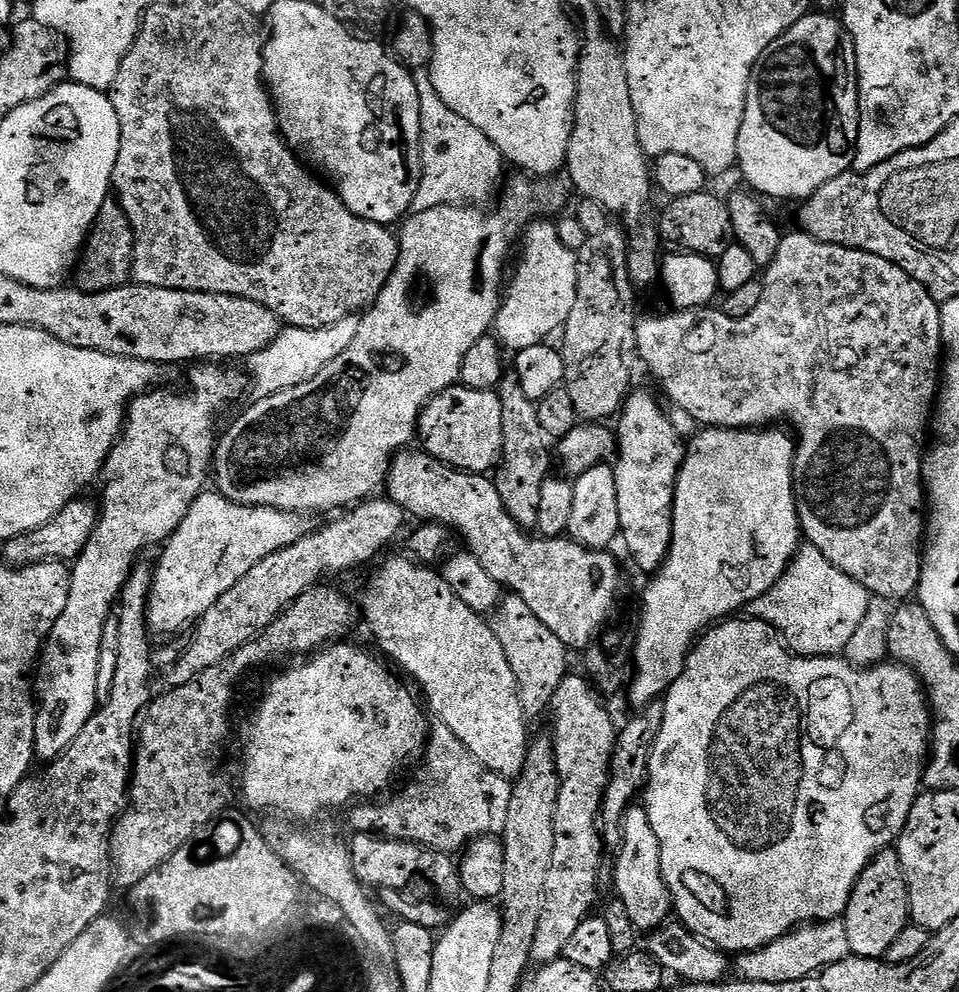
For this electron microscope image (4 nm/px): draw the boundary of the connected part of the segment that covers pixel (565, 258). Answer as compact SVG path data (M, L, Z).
M538 218L531 222L522 234L524 250L522 258L516 268L516 272L509 279L503 298L496 315L494 332L501 345L512 352L521 352L545 343L555 331L563 327L563 324L570 316L571 307L577 298L577 258L576 253L569 250L561 240L559 227L549 219Z

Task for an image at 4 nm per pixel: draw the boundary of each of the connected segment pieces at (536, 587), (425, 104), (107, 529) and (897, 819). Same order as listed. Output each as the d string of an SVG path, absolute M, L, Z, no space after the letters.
M401 450L392 457L386 481L387 499L393 500L409 517L417 516L417 521L443 524L455 535L457 532L464 539L463 547L472 552L478 562L482 562L482 570L490 574L492 581L503 586L511 595L522 598L538 621L560 639L568 650L587 648L613 615L612 607L620 592L620 568L611 556L613 553L587 548L571 538L537 538L526 534L525 529L516 524L514 518L510 518L506 506L502 506L502 494L498 494L495 479L479 472L459 471L423 450L412 451Z
M428 68L415 69L412 77L418 90L420 115L420 181L418 194L414 194L412 212L447 204L483 205L483 200L490 199L492 195L495 197L501 187L500 175L506 169L504 157L494 142L490 142L490 138L478 130L478 126L454 114L454 110L450 110L450 106L438 98L438 90L434 90L432 74Z
M204 362L189 374L188 380L192 383L192 388L188 388L185 392L171 392L165 386L157 387L155 390L149 390L135 397L132 403L126 409L124 418L124 426L120 429L120 437L116 439L116 443L112 445L108 459L104 461L102 469L102 480L104 484L104 504L99 505L100 517L96 519L94 530L90 534L90 538L86 542L86 546L80 551L74 563L71 565L70 571L70 598L66 598L66 610L62 610L62 614L58 618L58 622L54 622L54 626L50 630L48 639L45 640L43 649L38 661L38 675L34 680L34 692L38 697L39 704L36 709L36 756L44 762L51 762L62 754L62 750L66 750L66 746L70 746L70 742L74 742L74 738L78 738L78 734L82 734L82 726L86 726L86 722L92 715L95 714L98 707L96 701L95 690L97 687L98 677L98 654L101 649L101 641L105 625L110 622L110 617L113 615L114 609L117 607L120 599L120 591L124 588L126 578L136 567L141 559L140 551L147 544L163 545L172 532L175 531L178 525L182 522L182 518L186 518L186 514L190 510L190 506L196 501L201 492L205 491L207 482L210 480L210 469L214 464L214 449L218 443L218 428L216 432L216 412L220 412L228 403L234 399L240 390L240 380L233 374L232 371L226 370L216 362Z
M728 618L723 622L707 629L699 637L698 643L688 653L688 660L684 663L684 669L672 687L668 689L663 697L664 717L662 718L662 730L658 734L658 742L652 747L652 757L648 767L648 782L646 791L642 796L642 803L648 809L650 826L654 826L654 834L658 834L658 846L662 858L662 874L672 891L672 906L679 923L690 929L695 936L713 944L725 954L739 954L742 952L753 952L778 938L782 938L787 932L800 927L801 924L815 924L826 920L835 920L843 917L846 906L850 902L850 894L854 890L857 878L866 870L868 863L877 856L883 848L890 848L900 839L900 831L906 826L906 818L910 814L912 804L916 797L921 795L922 781L924 779L924 766L926 757L930 752L930 709L926 699L926 693L921 685L920 679L916 677L904 665L895 662L881 662L871 666L857 666L848 663L840 656L798 656L793 654L778 639L777 633L769 628L766 622L743 618Z

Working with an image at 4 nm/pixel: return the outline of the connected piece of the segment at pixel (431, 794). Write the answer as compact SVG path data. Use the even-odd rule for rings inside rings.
M437 723L429 731L419 764L416 777L393 800L388 800L385 804L360 802L347 813L348 824L353 828L353 833L382 836L386 840L405 840L411 844L420 844L423 848L449 854L459 853L474 840L503 833L506 814L510 810L513 781L482 766L482 762L478 762L478 758L474 758L474 754L470 754L470 750L466 750L466 746L458 742L458 738L454 738L447 726Z

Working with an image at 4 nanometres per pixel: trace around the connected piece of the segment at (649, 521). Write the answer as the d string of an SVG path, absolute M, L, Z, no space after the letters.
M633 391L624 401L618 413L620 425L615 425L614 435L618 455L614 460L616 485L618 486L619 539L624 540L632 560L647 574L655 573L668 555L668 543L672 541L672 496L676 493L676 476L684 465L686 444L678 435L669 420L669 413L648 392Z

